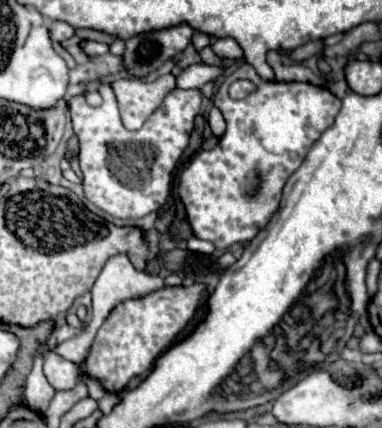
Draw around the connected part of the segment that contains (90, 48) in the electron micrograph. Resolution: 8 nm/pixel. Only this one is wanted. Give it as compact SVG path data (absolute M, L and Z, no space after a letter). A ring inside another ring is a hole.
M82 41L80 47L82 47L82 51L84 51L88 57L96 57L96 55L108 53L108 45L96 43L96 41Z

